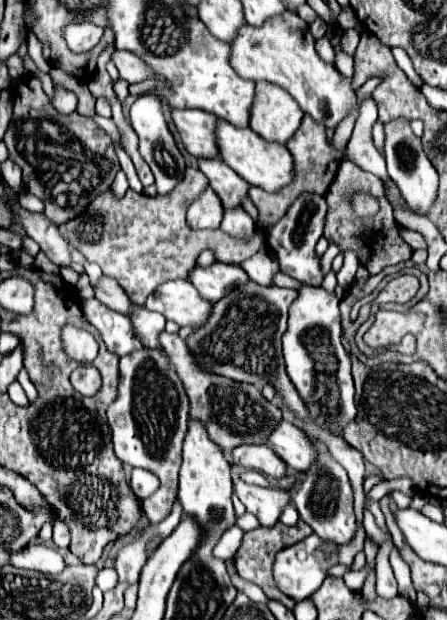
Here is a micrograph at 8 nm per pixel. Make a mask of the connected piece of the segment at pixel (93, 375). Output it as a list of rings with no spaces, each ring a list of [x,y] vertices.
[[[78,367],[72,373],[72,387],[86,397],[94,395],[100,389],[100,385],[102,385],[102,379],[96,367]]]

